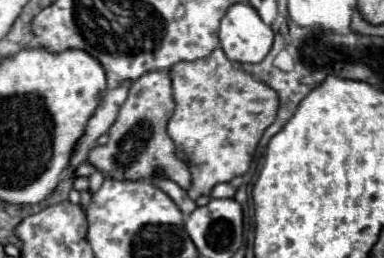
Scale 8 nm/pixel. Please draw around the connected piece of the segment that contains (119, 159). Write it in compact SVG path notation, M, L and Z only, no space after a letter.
M147 72L137 82L131 84L129 96L119 110L117 120L109 128L109 142L97 146L89 154L89 164L97 166L103 176L115 180L139 180L153 178L157 170L163 176L177 182L183 190L191 188L191 174L185 162L175 156L173 140L167 134L167 122L173 116L173 88L167 72Z

